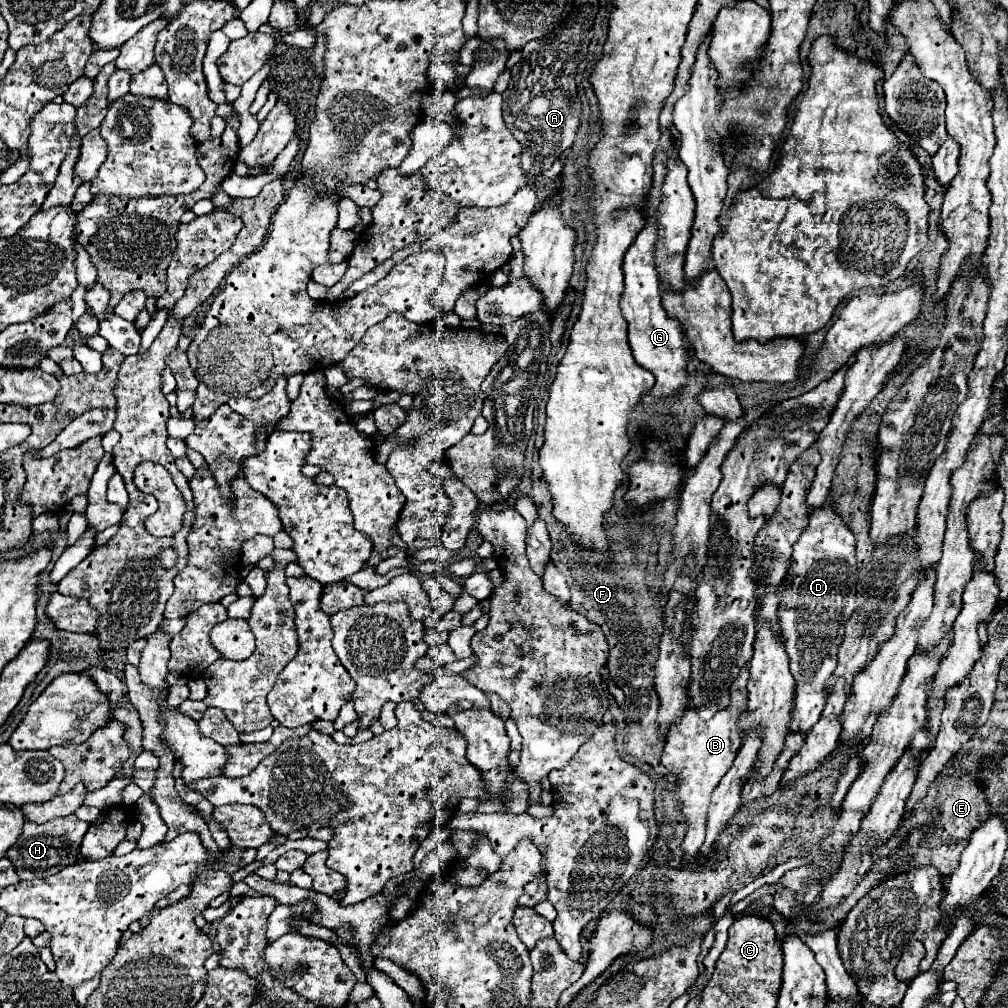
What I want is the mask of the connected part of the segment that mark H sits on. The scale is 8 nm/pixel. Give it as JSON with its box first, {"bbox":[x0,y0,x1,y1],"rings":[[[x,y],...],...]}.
{"bbox":[7,815,89,879],"rings":[[[75,815],[59,817],[49,823],[37,825],[37,823],[25,823],[23,833],[17,839],[17,843],[7,851],[7,859],[13,863],[17,875],[21,879],[35,879],[35,877],[49,877],[59,873],[63,867],[75,863],[79,845],[83,835],[87,833],[89,825],[85,821],[79,821]]]}

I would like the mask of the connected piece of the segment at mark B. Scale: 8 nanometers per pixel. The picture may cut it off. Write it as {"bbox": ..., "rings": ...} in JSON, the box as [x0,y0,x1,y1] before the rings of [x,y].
{"bbox":[661,667,749,857],"rings":[[[749,667],[741,669],[739,677],[731,683],[729,705],[725,709],[717,711],[709,721],[703,721],[699,717],[697,707],[689,701],[681,719],[669,727],[661,761],[679,779],[677,799],[683,805],[683,815],[689,825],[689,831],[681,845],[687,857],[695,857],[695,853],[701,849],[701,845],[705,841],[705,833],[707,833],[707,811],[711,805],[711,795],[739,753],[743,733],[737,723],[739,723],[741,713],[747,713],[747,701],[749,701],[747,699],[747,681],[749,681]]]}

